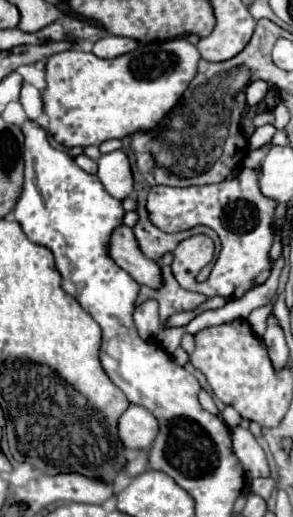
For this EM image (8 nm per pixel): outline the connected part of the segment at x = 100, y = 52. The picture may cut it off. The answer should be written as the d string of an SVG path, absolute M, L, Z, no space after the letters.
M107 35L103 39L99 39L97 43L93 43L91 53L101 57L101 59L113 59L125 53L131 53L137 49L137 41L129 39L129 37L117 37L117 35Z

